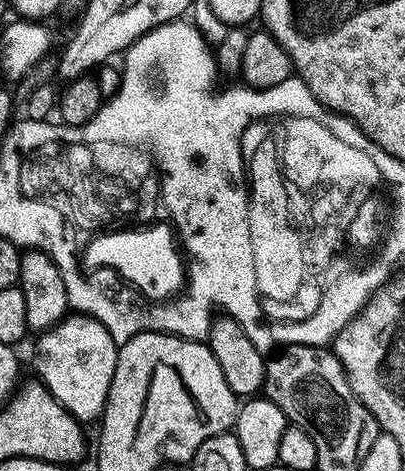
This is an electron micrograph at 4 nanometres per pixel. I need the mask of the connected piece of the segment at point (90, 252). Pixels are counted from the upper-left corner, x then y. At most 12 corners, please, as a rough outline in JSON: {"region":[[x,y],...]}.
{"region":[[174,228],[96,236],[88,270],[115,270],[152,302],[176,298],[187,269]]}

